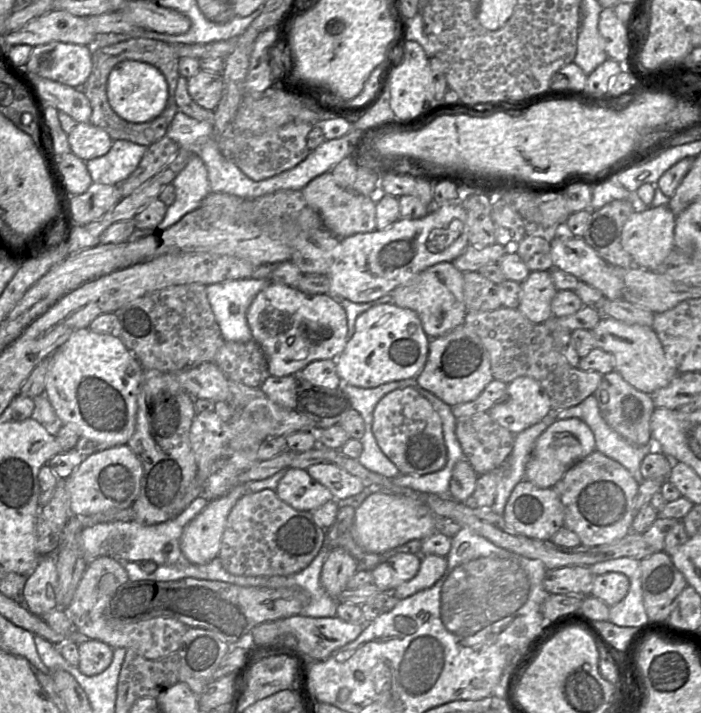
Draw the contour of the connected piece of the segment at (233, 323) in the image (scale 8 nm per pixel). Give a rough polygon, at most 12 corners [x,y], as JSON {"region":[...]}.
{"region":[[268,282],[206,285],[225,341],[252,340],[246,312]]}

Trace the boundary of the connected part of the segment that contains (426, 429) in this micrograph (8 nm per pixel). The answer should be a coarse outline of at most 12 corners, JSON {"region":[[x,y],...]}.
{"region":[[414,387],[373,412],[379,448],[400,474],[447,463],[441,418]]}

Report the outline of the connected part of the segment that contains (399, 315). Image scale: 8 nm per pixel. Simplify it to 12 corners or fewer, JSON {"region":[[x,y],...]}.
{"region":[[378,304],[336,359],[343,384],[415,379],[429,343],[416,312]]}

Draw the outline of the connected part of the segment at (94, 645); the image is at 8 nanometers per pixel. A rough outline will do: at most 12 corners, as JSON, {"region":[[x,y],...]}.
{"region":[[88,639],[78,644],[79,670],[95,676],[108,668],[114,649]]}

